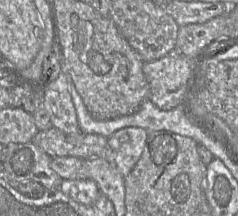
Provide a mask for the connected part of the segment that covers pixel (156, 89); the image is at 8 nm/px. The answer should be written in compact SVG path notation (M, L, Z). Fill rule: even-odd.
M175 50L151 62L144 62L143 73L149 84L149 100L161 110L181 105L193 59Z

